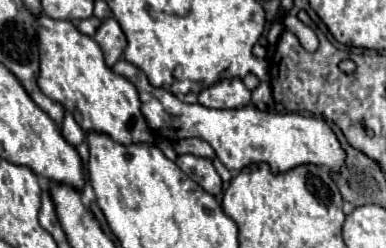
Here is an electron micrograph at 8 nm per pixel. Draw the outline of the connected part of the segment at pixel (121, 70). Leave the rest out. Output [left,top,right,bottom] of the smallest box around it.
[112,59,346,173]

